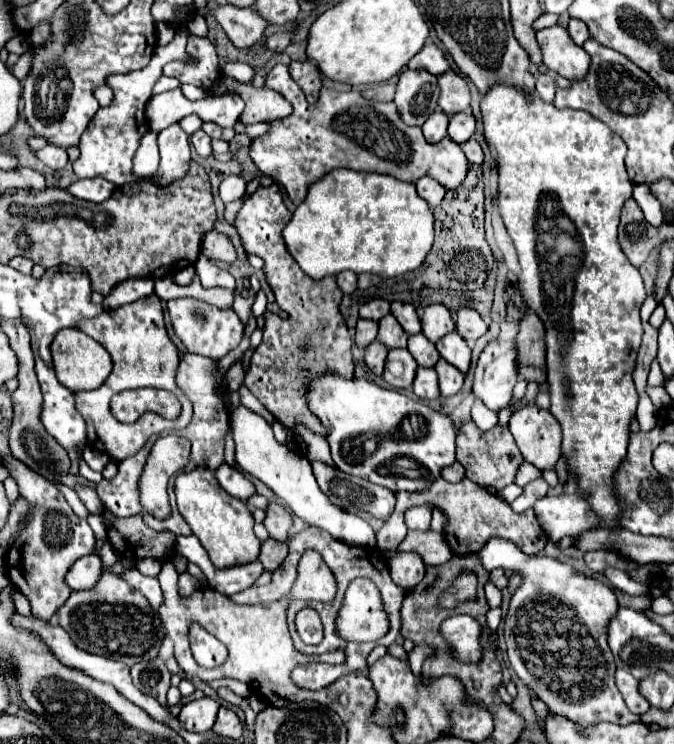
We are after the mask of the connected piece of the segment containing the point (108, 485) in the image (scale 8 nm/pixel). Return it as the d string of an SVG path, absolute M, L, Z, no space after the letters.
M159 436L150 437L137 454L118 462L116 478L98 482L96 492L102 500L102 506L112 510L116 518L130 518L142 514L138 502L138 476L158 438Z

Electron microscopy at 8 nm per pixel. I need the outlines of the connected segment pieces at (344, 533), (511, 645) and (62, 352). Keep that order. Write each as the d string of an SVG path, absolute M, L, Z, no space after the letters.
M238 406L230 414L230 428L236 442L238 468L262 480L268 488L272 488L298 518L302 518L308 526L326 530L328 534L332 534L332 538L344 544L376 548L376 532L372 530L372 526L358 514L332 506L332 502L328 502L328 496L318 488L316 478L312 476L310 462L306 458L296 456L288 446L278 444L272 434L272 428L260 414L248 410L246 406Z
M490 538L482 550L476 552L482 566L490 572L494 568L516 570L522 578L520 586L516 588L510 608L504 620L504 638L508 646L508 658L520 680L536 692L536 696L556 714L570 718L582 726L590 726L596 722L612 722L612 724L632 724L640 722L640 716L632 714L622 694L614 684L614 658L606 644L606 626L608 620L616 616L618 602L614 592L602 584L600 580L588 578L582 572L576 572L570 564L564 564L550 556L536 556L524 554L514 542L504 538Z
M62 328L52 342L52 360L54 360L54 370L58 380L72 392L80 390L92 390L96 386L102 386L104 380L108 378L112 370L112 360L108 358L108 352L92 340L88 334L76 328Z

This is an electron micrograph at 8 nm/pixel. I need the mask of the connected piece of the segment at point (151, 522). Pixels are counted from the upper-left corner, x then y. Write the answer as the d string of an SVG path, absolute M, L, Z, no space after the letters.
M174 478L170 482L170 486L168 486L168 494L170 494L170 504L172 504L172 516L166 518L166 520L154 520L152 516L148 516L148 526L152 530L156 530L156 532L170 530L176 536L188 536L188 534L192 534L190 526L184 522L184 518L180 516L180 512L176 508L176 500L174 500Z

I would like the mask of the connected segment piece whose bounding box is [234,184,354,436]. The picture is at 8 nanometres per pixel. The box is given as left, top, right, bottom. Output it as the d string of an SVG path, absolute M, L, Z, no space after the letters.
M272 184L268 188L258 188L244 202L234 222L246 252L252 252L264 260L266 282L276 296L276 304L288 314L288 318L268 312L264 314L264 338L250 360L250 370L246 372L244 384L288 430L296 430L296 426L302 424L314 434L326 436L324 426L320 426L320 420L308 410L308 402L304 402L304 378L308 378L308 374L340 374L342 378L352 378L352 338L338 310L342 292L336 278L328 276L322 280L312 280L288 254L282 240L282 228L288 224L290 216L292 214L284 206L278 186Z

